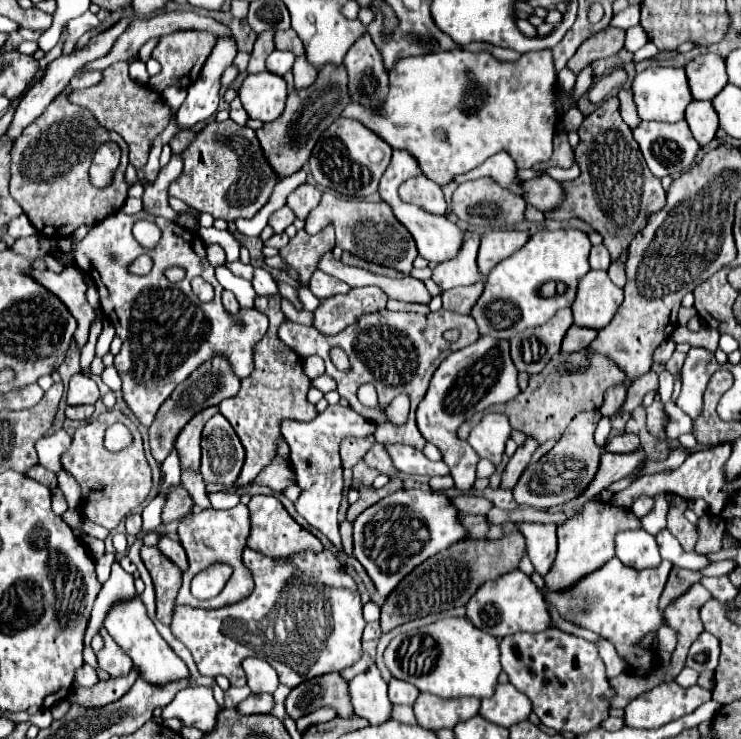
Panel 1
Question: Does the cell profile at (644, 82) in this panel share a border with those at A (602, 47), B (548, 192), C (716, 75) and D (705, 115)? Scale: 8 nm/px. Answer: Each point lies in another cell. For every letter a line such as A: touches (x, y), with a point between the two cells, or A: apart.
A: apart
B: apart
C: touches (688, 84)
D: touches (686, 108)

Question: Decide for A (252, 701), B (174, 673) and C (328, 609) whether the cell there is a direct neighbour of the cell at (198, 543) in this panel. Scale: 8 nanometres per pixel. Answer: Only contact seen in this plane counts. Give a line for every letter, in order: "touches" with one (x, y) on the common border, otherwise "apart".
A: apart
B: apart
C: touches (198, 607)

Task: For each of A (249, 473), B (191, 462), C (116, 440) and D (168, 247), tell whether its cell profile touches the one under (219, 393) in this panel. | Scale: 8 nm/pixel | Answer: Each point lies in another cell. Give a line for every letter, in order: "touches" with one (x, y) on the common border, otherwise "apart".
A: touches (231, 396)
B: touches (190, 420)
C: apart
D: touches (190, 374)

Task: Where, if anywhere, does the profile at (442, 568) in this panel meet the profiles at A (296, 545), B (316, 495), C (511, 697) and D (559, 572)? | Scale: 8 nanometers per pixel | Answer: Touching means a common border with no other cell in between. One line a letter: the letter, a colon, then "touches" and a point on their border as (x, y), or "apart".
A: apart
B: apart
C: apart
D: apart

